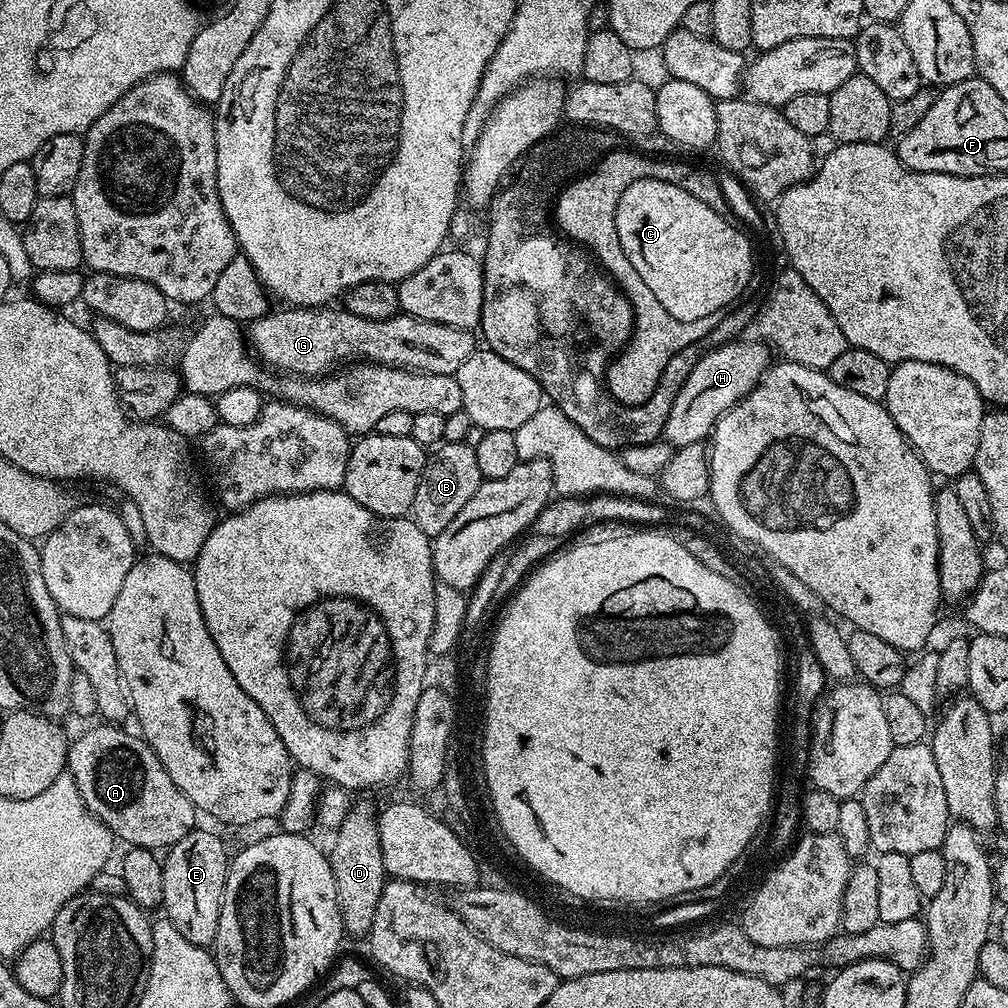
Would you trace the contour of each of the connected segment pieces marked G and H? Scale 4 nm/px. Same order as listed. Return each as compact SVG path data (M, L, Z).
M284 306L281 309L281 312L272 310L268 315L251 321L246 328L246 340L261 365L282 374L319 378L329 375L337 365L344 366L350 361L360 361L369 364L385 364L391 368L407 368L409 372L455 376L458 366L462 366L462 362L466 362L466 358L470 358L470 354L478 348L478 340L476 344L475 338L472 337L473 333L469 329L419 320L407 314L397 314L385 320L375 320L374 318L358 318L358 314L350 314L340 306L323 308Z
M748 338L737 339L731 344L723 344L721 348L716 348L713 352L707 352L698 362L698 366L694 366L694 370L690 370L690 378L686 378L686 386L682 386L682 390L678 390L678 398L674 398L674 406L670 406L670 418L666 418L666 426L662 433L663 439L671 444L673 449L691 444L704 444L711 437L712 429L715 428L718 421L737 402L746 398L746 394L750 394L750 390L754 390L756 383L768 371L774 360L768 345L756 338L744 339Z

